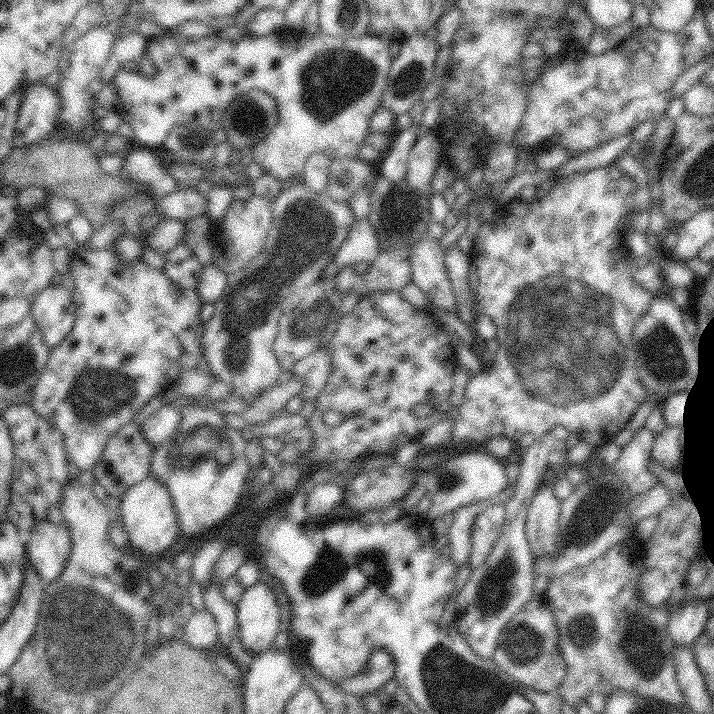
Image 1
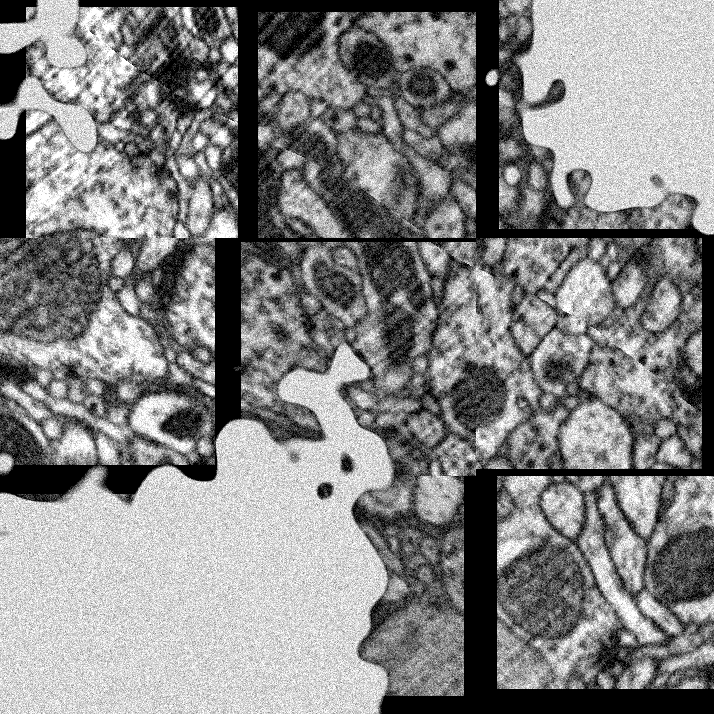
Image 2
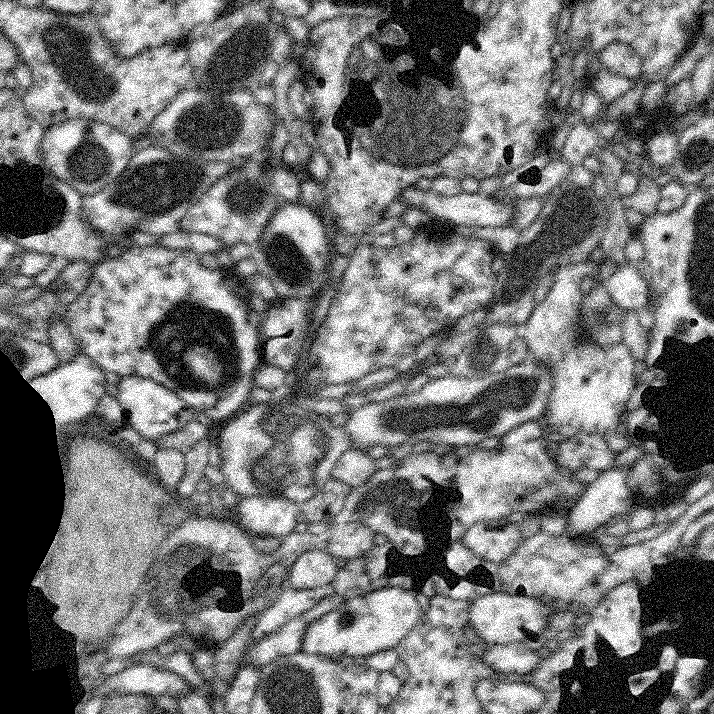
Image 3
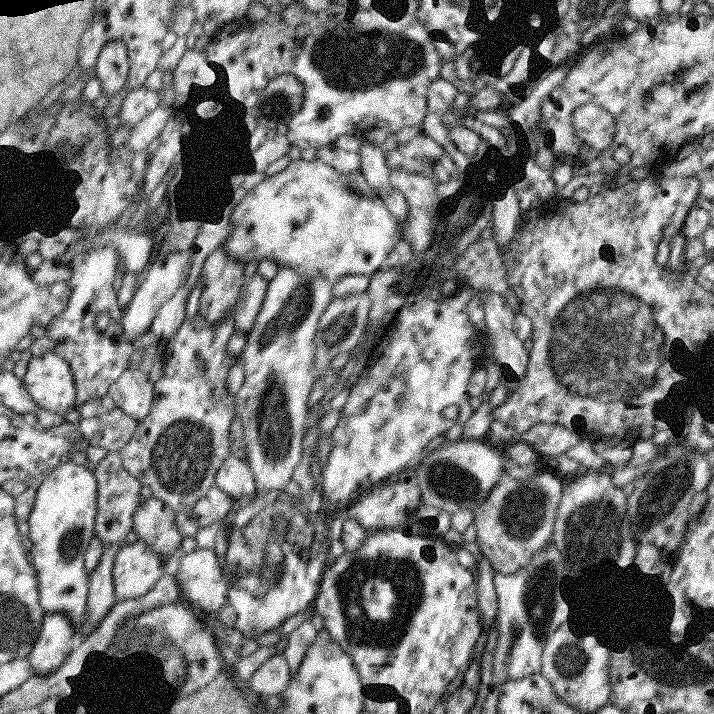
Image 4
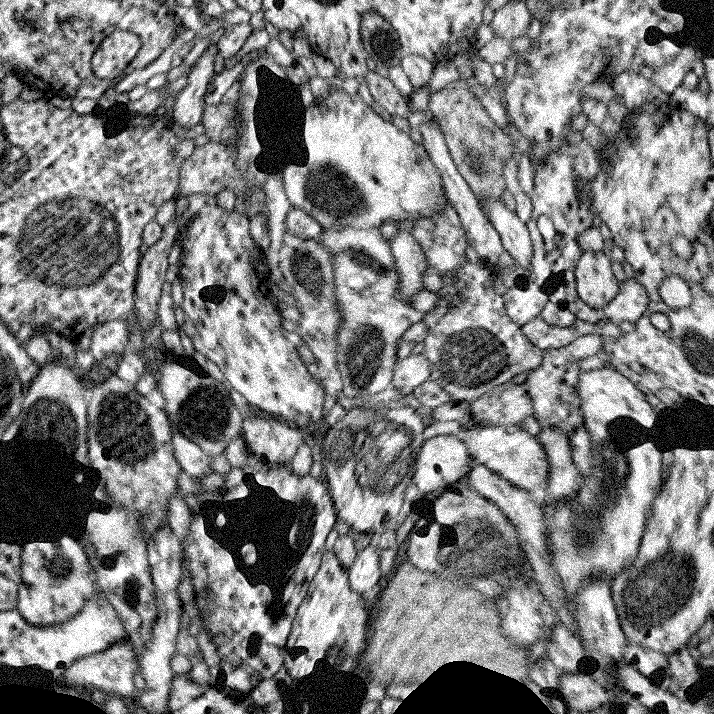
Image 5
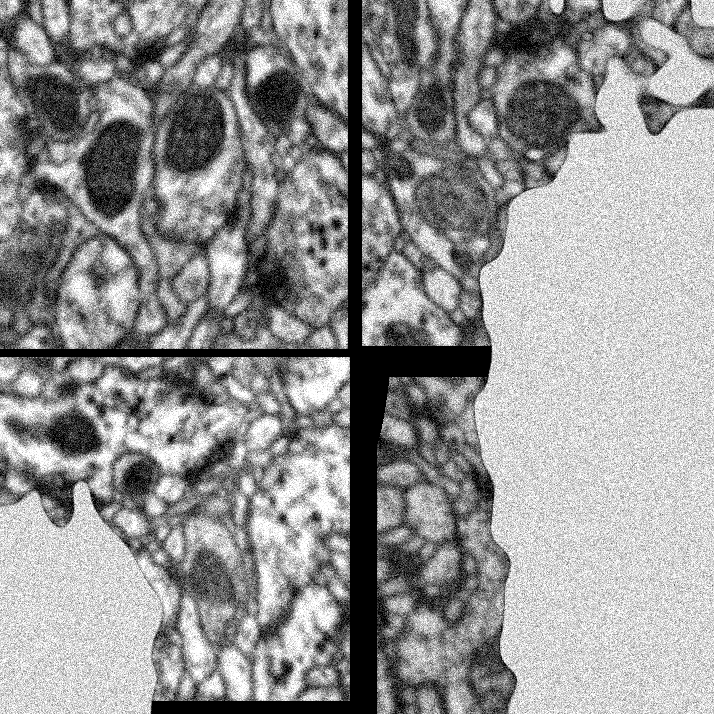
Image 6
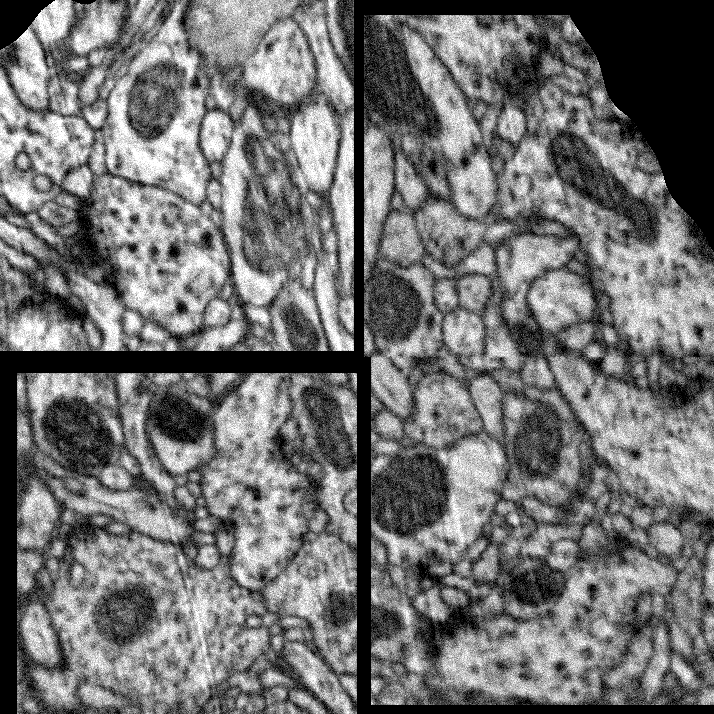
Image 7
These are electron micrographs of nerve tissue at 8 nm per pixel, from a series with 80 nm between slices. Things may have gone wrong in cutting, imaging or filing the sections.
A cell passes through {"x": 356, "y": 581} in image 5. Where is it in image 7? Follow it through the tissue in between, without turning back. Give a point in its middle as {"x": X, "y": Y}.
{"x": 217, "y": 127}

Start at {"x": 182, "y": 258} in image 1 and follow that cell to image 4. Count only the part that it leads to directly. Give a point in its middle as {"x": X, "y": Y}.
{"x": 222, "y": 284}

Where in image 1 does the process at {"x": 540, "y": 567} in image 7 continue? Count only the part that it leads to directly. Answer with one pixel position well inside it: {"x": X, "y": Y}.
{"x": 254, "y": 115}

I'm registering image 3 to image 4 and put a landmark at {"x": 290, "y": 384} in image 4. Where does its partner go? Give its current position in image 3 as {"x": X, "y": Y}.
{"x": 435, "y": 402}

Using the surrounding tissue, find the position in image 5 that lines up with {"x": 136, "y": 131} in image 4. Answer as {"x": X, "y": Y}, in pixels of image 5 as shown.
{"x": 510, "y": 51}

